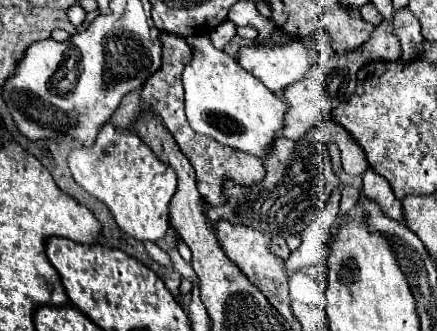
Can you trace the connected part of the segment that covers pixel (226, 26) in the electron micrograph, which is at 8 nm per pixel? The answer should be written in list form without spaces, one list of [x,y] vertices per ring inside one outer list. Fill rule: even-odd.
[[[225,20],[219,28],[215,28],[211,34],[209,34],[209,38],[211,38],[211,42],[213,42],[213,46],[215,48],[219,48],[219,50],[223,50],[223,46],[235,36],[235,24],[231,22],[231,20]]]

